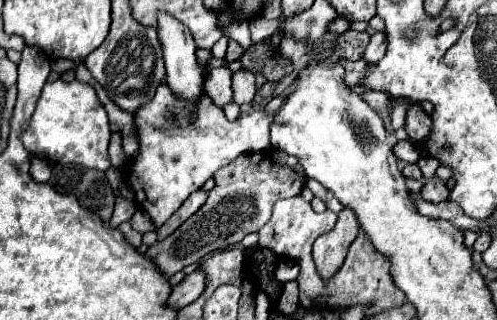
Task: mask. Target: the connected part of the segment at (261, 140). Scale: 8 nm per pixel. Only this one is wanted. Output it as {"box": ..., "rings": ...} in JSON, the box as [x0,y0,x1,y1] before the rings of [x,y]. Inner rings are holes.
{"box":[126,84,276,228],"rings":[[[160,84],[152,102],[134,114],[140,154],[130,162],[126,180],[136,192],[136,204],[146,210],[160,228],[192,192],[200,190],[202,184],[214,176],[216,170],[244,152],[270,148],[270,124],[274,122],[274,116],[276,112],[256,110],[250,116],[240,116],[230,122],[222,108],[212,104],[204,94],[198,100],[196,122],[190,122],[190,106],[184,100],[178,100],[166,84]]]}

